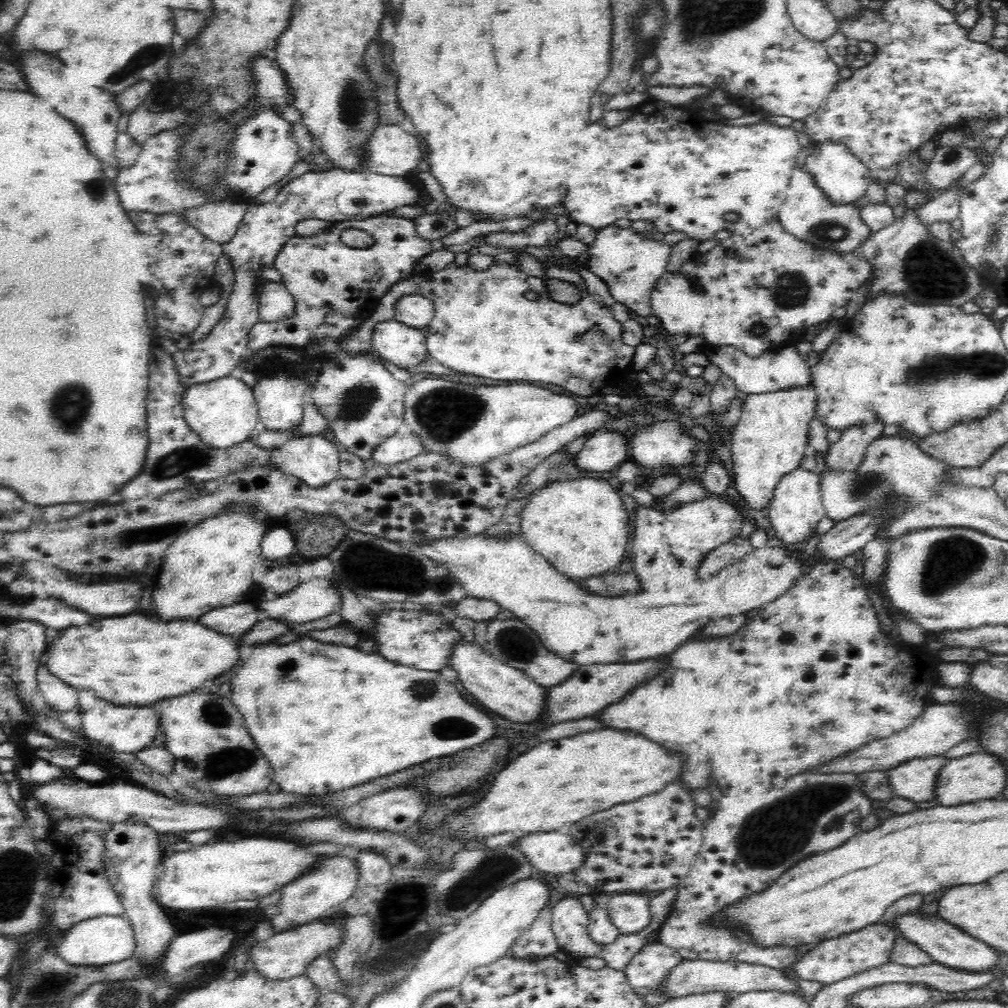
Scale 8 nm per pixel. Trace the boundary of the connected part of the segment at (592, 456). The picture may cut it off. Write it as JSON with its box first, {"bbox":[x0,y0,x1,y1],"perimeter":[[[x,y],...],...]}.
{"bbox":[575,431,628,472],"perimeter":[[[598,431],[575,454],[580,471],[604,472],[616,470],[628,455],[626,434],[620,431]]]}

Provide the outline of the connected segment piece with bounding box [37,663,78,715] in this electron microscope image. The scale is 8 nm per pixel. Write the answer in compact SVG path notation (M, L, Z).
M44 663L37 668L37 679L38 692L42 694L44 702L56 715L71 711L74 706L78 706L78 690L54 676Z

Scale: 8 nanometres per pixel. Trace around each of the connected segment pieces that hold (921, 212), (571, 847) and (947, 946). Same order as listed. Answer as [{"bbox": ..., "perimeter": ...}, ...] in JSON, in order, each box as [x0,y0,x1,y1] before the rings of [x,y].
[{"bbox":[916,183,962,225],"perimeter":[[[957,183],[922,205],[916,211],[918,220],[930,225],[934,222],[951,222],[958,218],[962,188]]]},{"bbox":[513,829,585,875],"perimeter":[[[563,829],[526,834],[513,845],[534,868],[555,875],[579,869],[585,854],[578,843]]]},{"bbox":[893,914,1000,970],"perimeter":[[[906,914],[896,920],[893,927],[900,937],[908,939],[931,956],[932,960],[943,965],[954,967],[960,970],[990,970],[996,968],[1000,960],[1000,952],[996,952],[992,946],[984,944],[980,939],[968,936],[954,928],[952,924],[940,919],[938,916],[918,916],[918,914]]]}]

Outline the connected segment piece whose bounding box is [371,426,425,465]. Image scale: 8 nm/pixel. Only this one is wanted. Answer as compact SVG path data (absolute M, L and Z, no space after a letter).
M403 426L396 434L376 446L371 454L371 463L394 465L424 452L420 439Z

